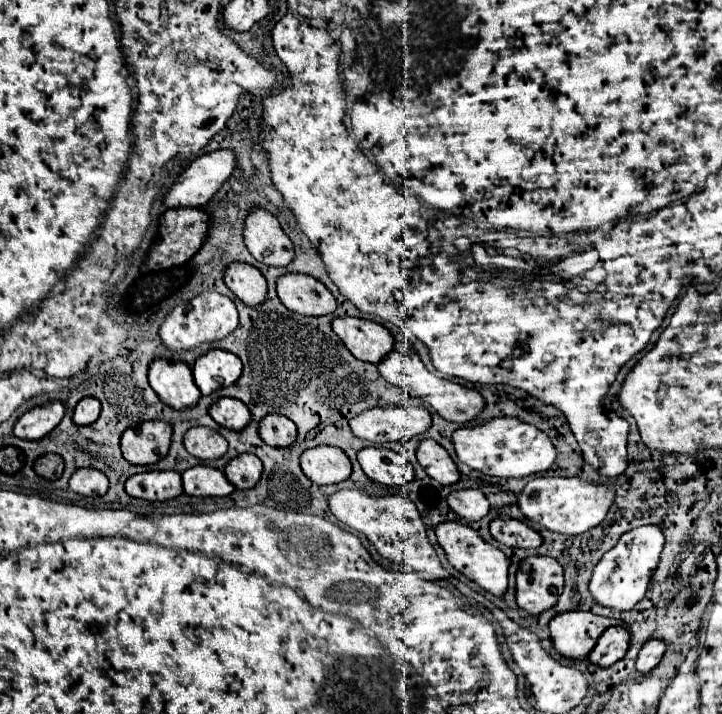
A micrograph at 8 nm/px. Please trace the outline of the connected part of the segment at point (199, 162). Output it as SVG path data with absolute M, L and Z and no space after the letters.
M212 151L194 159L170 191L164 195L162 203L166 209L178 207L204 207L212 195L230 179L236 167L236 157L232 151Z

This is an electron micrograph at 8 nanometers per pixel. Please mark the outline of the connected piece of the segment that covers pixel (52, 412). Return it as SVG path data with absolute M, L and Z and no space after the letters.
M52 401L42 407L32 407L28 409L14 425L14 435L20 439L42 439L60 423L64 415L64 403L62 401Z

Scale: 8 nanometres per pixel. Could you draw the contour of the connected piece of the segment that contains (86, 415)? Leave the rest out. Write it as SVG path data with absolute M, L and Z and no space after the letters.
M84 397L78 401L74 409L74 423L76 425L94 423L98 415L100 415L100 401L96 401L94 397Z

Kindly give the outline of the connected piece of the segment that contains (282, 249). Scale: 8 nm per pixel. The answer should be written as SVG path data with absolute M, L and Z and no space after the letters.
M252 207L244 219L244 245L260 263L286 267L294 257L292 241L284 235L278 219L262 207Z

